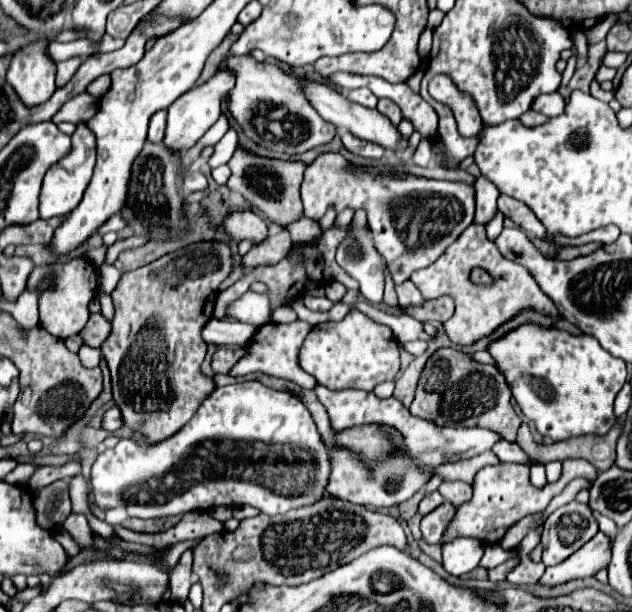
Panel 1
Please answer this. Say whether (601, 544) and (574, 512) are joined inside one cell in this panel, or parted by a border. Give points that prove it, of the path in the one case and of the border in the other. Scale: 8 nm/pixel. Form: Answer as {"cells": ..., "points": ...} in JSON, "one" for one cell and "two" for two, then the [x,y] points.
{"cells":"two","points":[[547,567],[563,562],[576,550],[582,548],[599,531]]}

